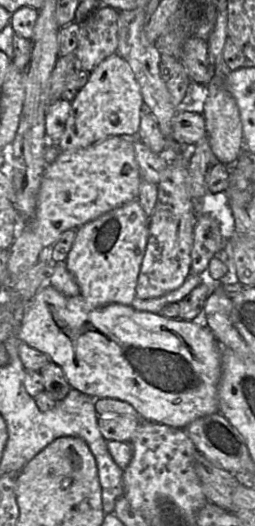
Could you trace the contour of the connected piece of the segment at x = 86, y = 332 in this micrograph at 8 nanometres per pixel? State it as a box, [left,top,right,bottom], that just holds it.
[16,285,221,428]

